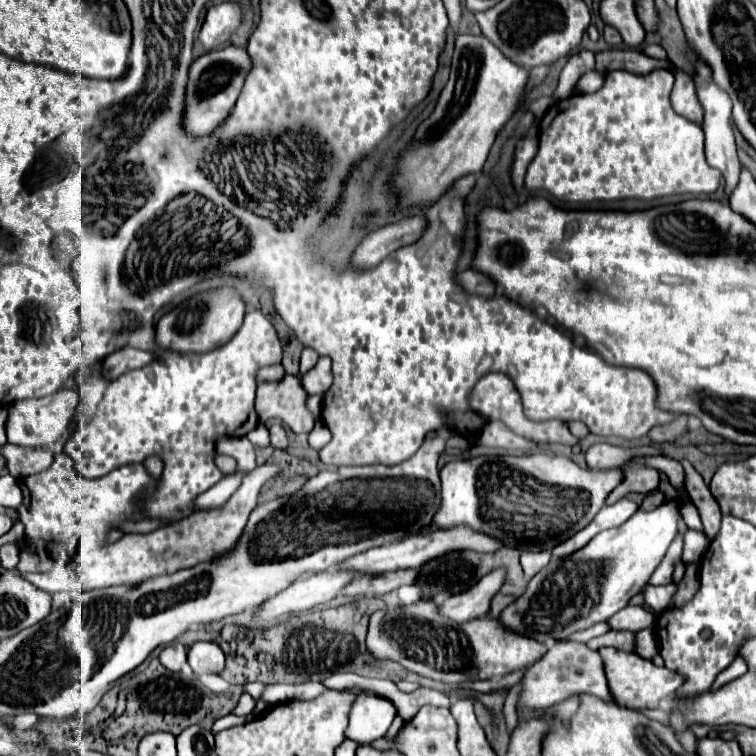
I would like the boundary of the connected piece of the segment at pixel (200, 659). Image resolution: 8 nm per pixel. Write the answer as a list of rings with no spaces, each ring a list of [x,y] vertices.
[[[194,642],[188,648],[188,664],[196,674],[218,674],[224,670],[224,652],[216,642]]]

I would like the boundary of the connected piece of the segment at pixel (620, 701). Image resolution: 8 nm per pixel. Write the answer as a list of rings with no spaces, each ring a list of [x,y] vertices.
[[[600,648],[598,652],[604,662],[604,674],[608,678],[612,700],[618,706],[632,708],[632,710],[658,708],[658,702],[666,696],[672,696],[684,682],[676,672],[670,672],[668,668],[658,668],[650,660],[644,660],[634,652],[622,652],[616,648]]]

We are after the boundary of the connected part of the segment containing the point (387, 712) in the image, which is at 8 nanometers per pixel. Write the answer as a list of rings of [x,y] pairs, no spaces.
[[[356,692],[356,700],[352,702],[344,736],[358,744],[370,744],[386,736],[394,716],[396,708],[390,700],[366,692]]]

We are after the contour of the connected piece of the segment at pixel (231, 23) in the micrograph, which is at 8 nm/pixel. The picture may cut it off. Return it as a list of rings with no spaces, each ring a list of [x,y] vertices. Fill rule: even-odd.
[[[214,4],[206,10],[204,24],[198,32],[198,40],[206,50],[222,46],[240,24],[240,8]]]

